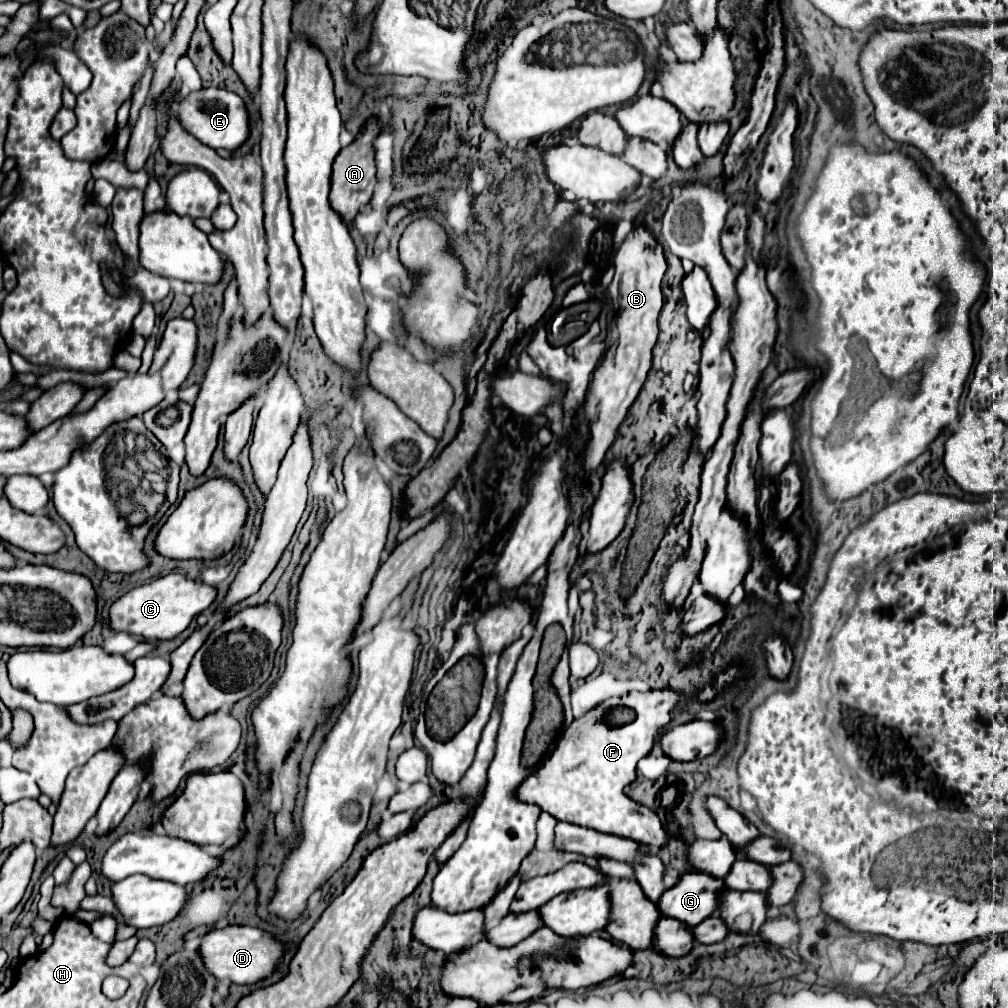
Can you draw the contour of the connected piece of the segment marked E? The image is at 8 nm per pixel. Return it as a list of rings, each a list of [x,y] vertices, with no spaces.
[[[201,88],[197,92],[185,94],[179,104],[177,118],[191,136],[195,136],[201,144],[213,150],[227,148],[233,152],[247,140],[249,134],[249,116],[243,100],[237,94],[227,92],[223,88]]]

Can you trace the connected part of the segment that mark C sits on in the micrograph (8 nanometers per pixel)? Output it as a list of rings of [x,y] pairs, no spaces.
[[[167,574],[115,600],[109,608],[109,628],[117,632],[127,632],[131,636],[141,636],[147,642],[173,640],[189,626],[191,618],[199,616],[205,608],[211,606],[215,594],[217,590],[209,584],[201,584],[183,574]]]

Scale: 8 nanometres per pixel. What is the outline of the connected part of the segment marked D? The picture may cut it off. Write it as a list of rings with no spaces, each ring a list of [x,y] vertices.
[[[251,926],[213,928],[205,936],[201,936],[199,946],[199,956],[211,976],[215,976],[217,980],[229,980],[233,984],[247,984],[247,986],[271,976],[281,954],[283,954],[281,942],[277,942],[271,934]]]

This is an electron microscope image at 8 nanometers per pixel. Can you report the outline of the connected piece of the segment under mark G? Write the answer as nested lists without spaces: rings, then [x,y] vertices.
[[[697,872],[681,874],[677,884],[663,892],[655,904],[661,916],[675,918],[685,926],[697,926],[717,910],[717,894],[725,890],[723,880]]]

